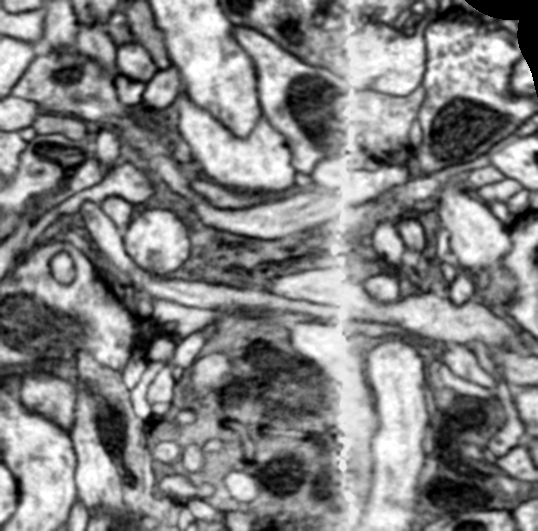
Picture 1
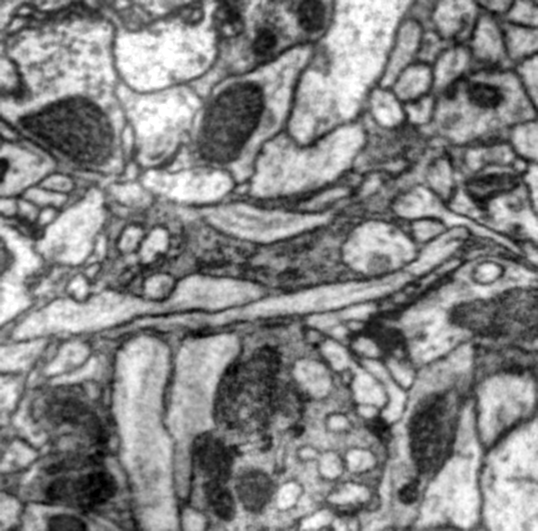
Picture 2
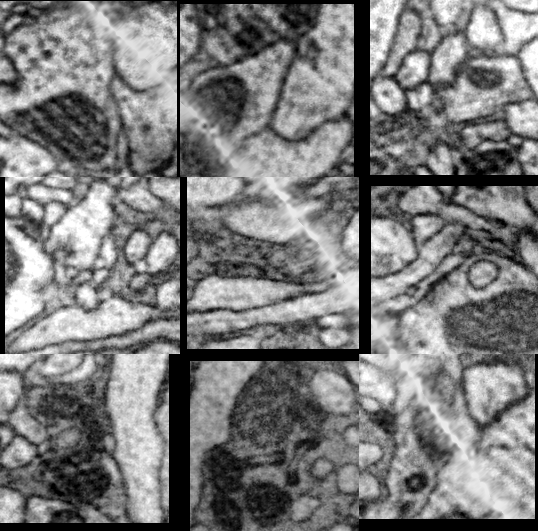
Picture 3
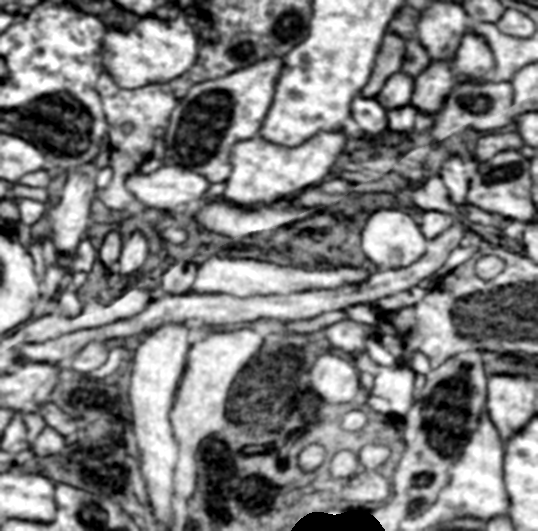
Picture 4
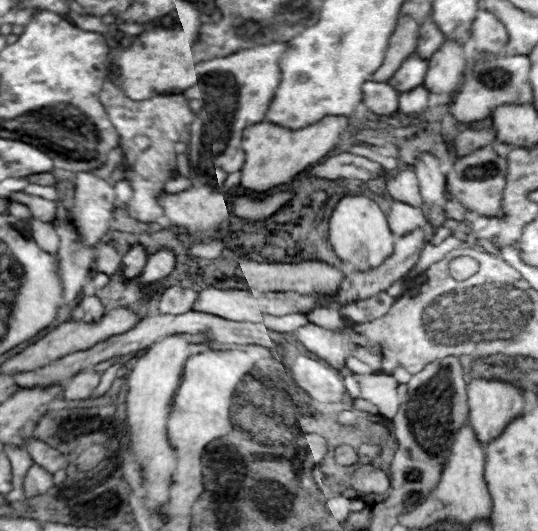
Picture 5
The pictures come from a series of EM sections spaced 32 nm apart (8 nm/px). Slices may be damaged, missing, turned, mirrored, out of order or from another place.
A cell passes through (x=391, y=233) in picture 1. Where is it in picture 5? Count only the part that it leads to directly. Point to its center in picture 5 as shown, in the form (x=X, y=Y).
(x=160, y=265)

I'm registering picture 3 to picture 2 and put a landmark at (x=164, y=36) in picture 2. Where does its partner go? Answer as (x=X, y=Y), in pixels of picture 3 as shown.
(x=145, y=22)

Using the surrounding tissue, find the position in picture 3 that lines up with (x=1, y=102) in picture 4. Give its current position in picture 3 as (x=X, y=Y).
(x=12, y=103)

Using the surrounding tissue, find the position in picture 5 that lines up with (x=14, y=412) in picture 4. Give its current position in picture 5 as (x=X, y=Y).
(x=0, y=449)

